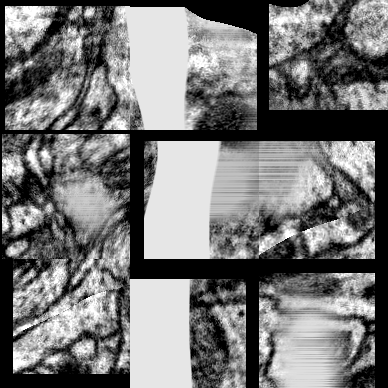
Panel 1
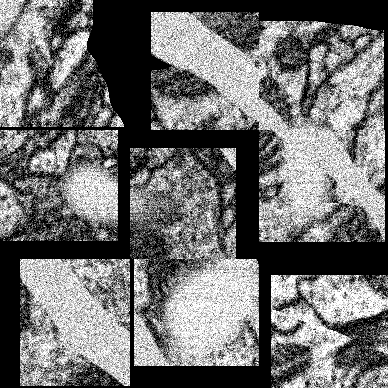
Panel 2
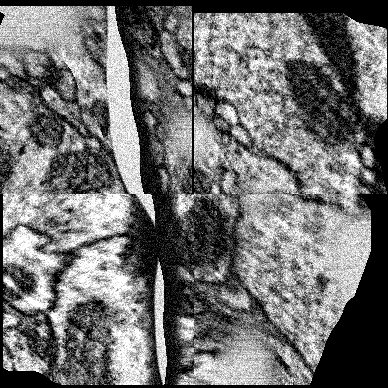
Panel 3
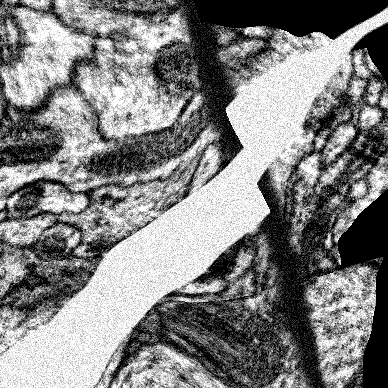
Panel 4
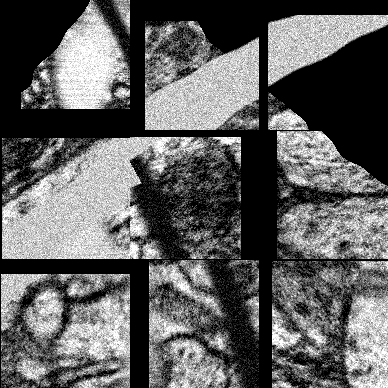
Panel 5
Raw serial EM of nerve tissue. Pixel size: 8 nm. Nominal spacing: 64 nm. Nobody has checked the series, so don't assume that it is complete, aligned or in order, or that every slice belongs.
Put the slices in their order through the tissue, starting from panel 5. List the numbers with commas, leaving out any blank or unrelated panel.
5, 4, 2, 3, 1

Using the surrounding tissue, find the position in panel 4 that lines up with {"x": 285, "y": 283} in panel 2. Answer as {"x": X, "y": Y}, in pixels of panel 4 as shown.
{"x": 60, "y": 62}

